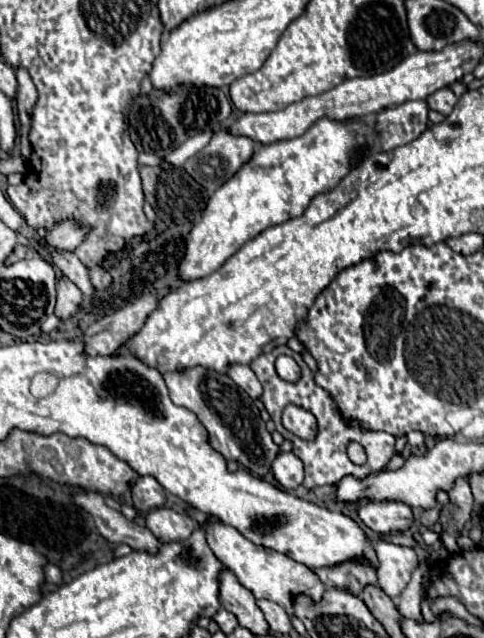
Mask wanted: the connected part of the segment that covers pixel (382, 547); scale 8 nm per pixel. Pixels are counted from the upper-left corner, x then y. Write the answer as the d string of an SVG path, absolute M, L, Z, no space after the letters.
M379 541L373 545L377 553L377 583L391 597L399 597L405 585L409 583L415 567L417 555L411 547L401 547L393 543Z

